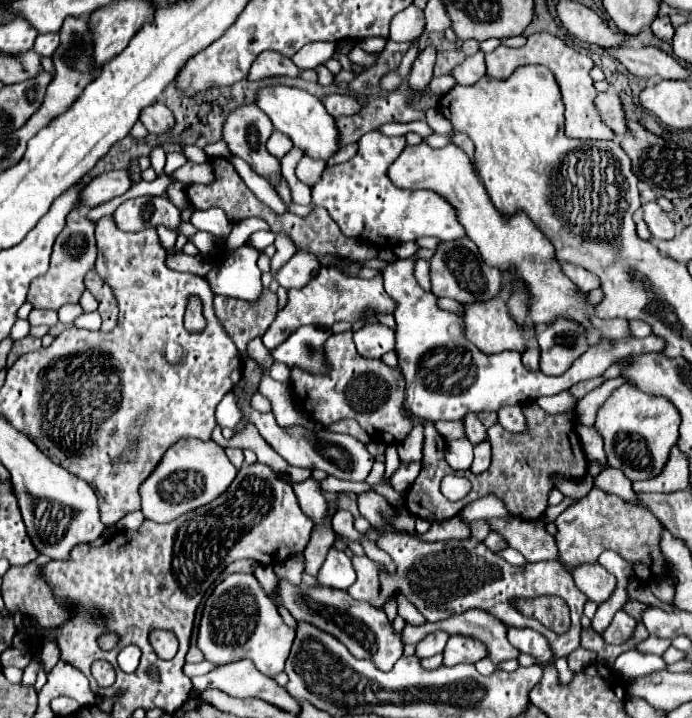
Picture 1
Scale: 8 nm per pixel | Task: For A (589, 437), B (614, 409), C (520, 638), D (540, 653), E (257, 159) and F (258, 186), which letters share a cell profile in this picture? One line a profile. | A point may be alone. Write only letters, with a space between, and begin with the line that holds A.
A
B
C D
E
F

